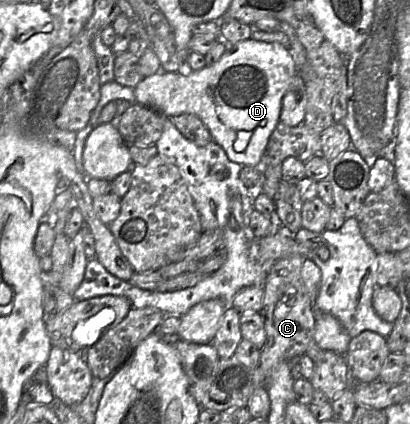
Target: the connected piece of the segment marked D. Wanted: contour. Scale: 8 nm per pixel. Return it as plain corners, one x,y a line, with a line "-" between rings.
247,39
227,45
220,59
211,66
188,75
162,72
144,77
134,88
135,103
149,107
165,117
194,114
209,130
213,141
223,148
229,160
241,166
261,167
267,143
280,120
282,102
297,74
297,66
288,49
280,43

